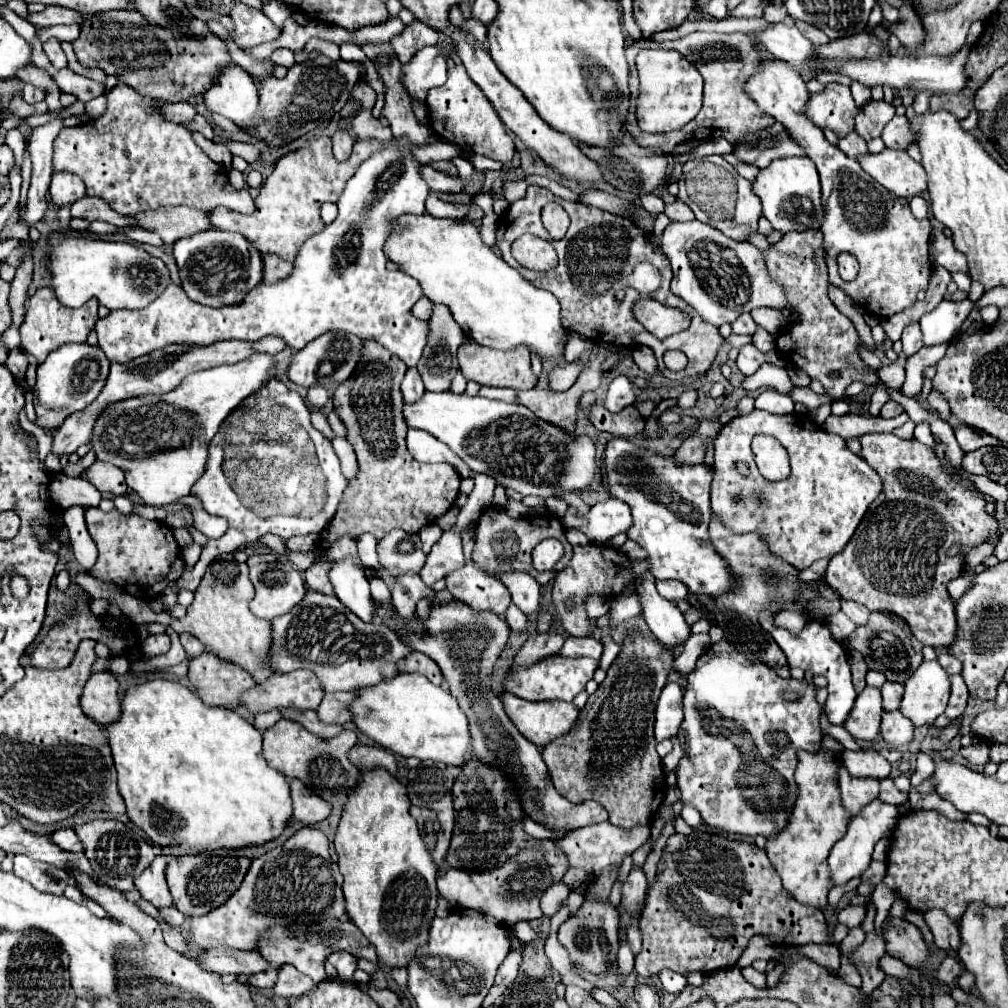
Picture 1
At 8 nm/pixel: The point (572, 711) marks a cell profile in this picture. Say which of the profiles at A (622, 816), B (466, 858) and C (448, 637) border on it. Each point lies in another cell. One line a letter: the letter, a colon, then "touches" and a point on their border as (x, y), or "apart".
A: touches (565, 734)
B: apart
C: touches (515, 725)

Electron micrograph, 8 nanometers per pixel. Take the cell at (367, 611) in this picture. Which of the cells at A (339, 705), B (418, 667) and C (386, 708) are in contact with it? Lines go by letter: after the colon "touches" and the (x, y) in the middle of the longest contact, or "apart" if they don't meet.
A: apart
B: apart
C: apart

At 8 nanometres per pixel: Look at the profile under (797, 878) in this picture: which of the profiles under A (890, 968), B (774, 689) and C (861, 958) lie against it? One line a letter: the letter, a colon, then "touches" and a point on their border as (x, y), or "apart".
A: apart
B: touches (796, 782)
C: apart

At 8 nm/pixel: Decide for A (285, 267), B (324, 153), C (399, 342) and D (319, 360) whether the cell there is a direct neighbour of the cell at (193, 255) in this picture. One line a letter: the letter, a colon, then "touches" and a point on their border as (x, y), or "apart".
A: touches (264, 267)
B: touches (241, 235)
C: touches (218, 306)
D: apart

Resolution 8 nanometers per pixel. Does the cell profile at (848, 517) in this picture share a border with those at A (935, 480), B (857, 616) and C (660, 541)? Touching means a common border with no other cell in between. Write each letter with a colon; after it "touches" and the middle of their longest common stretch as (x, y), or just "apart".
A: touches (869, 504)
B: apart
C: touches (710, 490)

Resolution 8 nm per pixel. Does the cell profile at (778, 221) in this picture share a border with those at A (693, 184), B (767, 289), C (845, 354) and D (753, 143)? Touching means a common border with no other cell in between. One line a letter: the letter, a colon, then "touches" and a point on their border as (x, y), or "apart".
A: touches (758, 196)
B: apart
C: touches (801, 231)
D: touches (784, 157)

